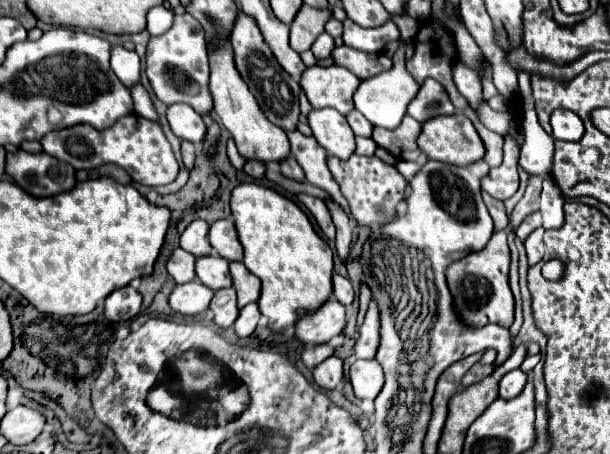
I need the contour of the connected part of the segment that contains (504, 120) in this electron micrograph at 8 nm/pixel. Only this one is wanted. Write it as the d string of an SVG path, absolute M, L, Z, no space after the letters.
M482 101L477 110L480 121L488 129L505 136L510 127L511 115L509 111L496 112L489 107L486 101Z

